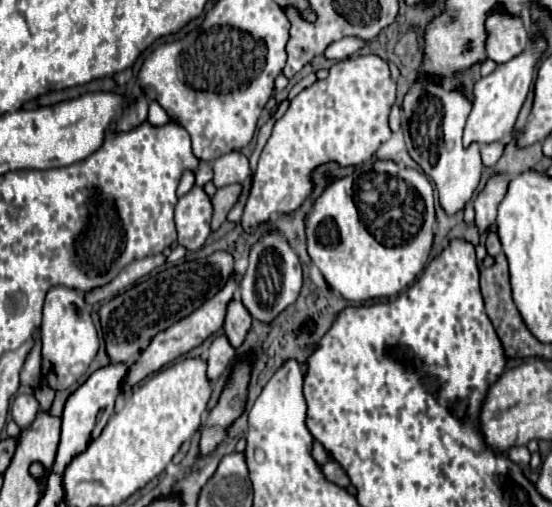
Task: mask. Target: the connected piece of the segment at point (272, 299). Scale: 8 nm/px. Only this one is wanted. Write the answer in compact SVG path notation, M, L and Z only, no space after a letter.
M279 233L265 235L261 243L253 245L249 267L241 279L241 303L253 319L269 325L285 307L289 307L301 291L301 263L295 251Z

